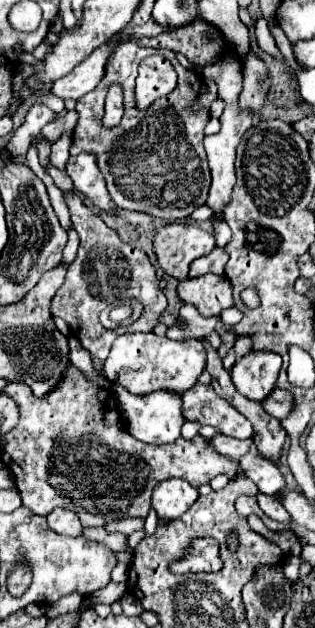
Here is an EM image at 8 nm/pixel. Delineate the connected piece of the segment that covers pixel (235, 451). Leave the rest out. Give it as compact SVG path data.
M218 434L214 436L212 440L212 446L216 448L216 452L232 458L232 460L240 460L240 456L244 456L248 452L248 448L254 444L252 438L246 438L246 440L236 440L236 438L228 438L224 434Z

